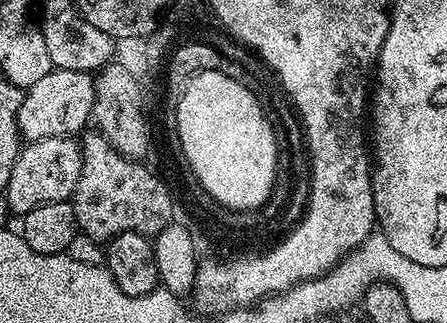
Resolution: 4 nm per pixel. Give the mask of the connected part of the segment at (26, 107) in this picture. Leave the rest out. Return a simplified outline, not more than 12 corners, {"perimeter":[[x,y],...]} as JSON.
{"perimeter":[[54,68],[24,93],[29,142],[77,134],[93,114],[90,73]]}

